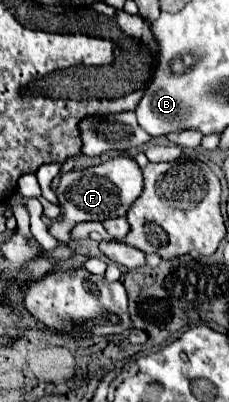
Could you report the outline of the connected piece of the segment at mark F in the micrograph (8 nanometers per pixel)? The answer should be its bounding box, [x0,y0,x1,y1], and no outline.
[49,156,143,244]

